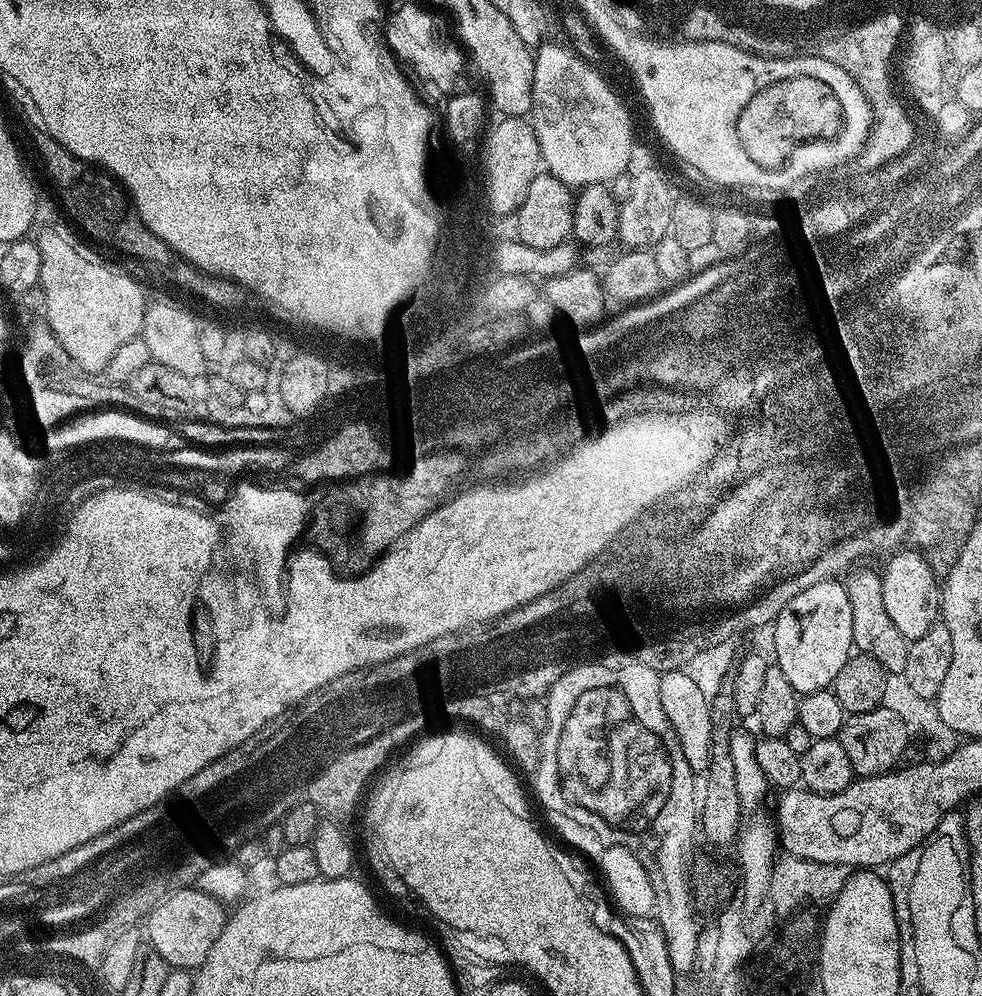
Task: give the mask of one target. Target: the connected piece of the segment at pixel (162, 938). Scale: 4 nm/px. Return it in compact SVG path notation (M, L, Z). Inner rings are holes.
M184 886L179 890L172 892L165 897L153 910L147 914L148 932L146 928L146 940L152 949L158 954L162 954L162 958L166 958L169 969L186 968L195 970L199 968L202 962L206 962L206 954L210 954L210 950L214 946L214 942L218 942L218 934L222 934L224 929L224 921L226 919L225 905L217 901L208 893L201 892L195 886Z

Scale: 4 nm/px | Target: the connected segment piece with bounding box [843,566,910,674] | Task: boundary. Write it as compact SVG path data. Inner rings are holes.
M862 567L849 571L843 581L846 598L850 598L850 626L855 651L859 655L874 658L874 662L878 662L889 674L902 674L906 670L910 641L898 631L898 626L894 626L886 610L882 599L881 573Z

